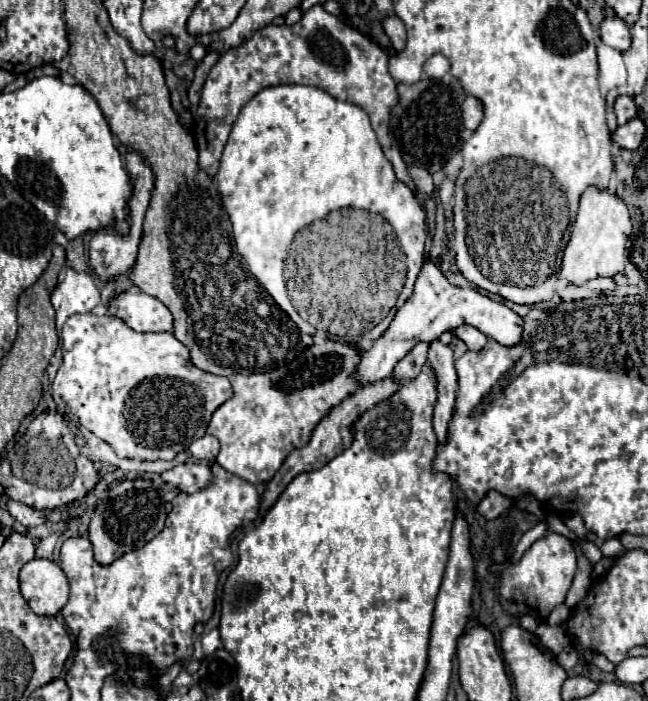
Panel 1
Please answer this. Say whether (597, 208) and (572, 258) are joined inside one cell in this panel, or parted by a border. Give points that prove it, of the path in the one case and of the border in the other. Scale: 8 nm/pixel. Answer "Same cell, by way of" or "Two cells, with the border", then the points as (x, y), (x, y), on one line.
Same cell, by way of (592, 233)

